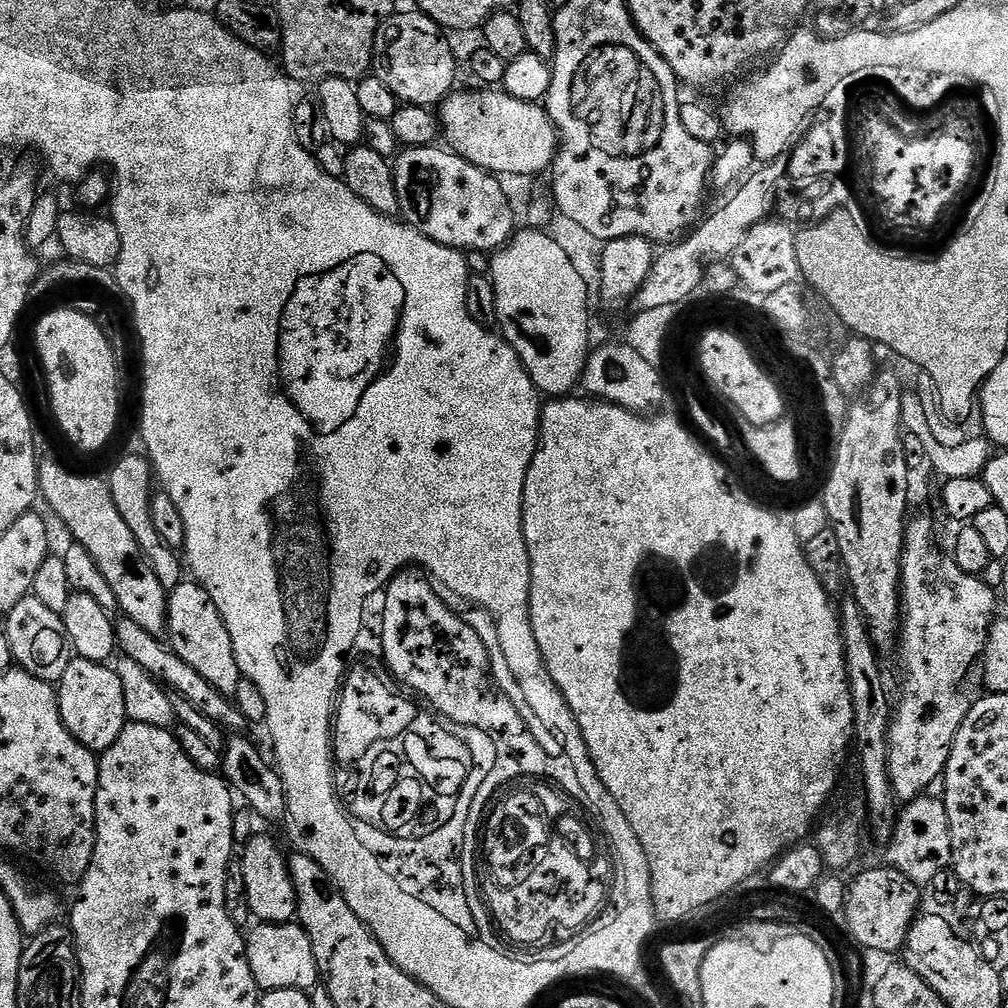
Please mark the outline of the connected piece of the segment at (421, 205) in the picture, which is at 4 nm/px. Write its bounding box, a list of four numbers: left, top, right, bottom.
[394,146,517,254]

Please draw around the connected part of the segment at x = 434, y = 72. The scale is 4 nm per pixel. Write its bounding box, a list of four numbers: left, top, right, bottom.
[371,10,457,108]

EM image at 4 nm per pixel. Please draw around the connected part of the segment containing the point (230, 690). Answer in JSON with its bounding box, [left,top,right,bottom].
[166,582,242,697]

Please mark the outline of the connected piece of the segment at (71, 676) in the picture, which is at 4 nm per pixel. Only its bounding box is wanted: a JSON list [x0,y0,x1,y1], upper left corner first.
[58,658,128,754]

